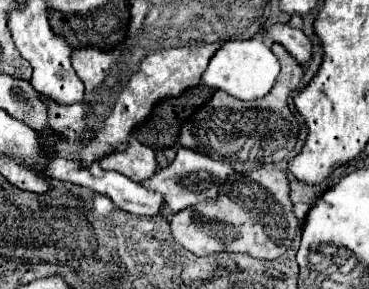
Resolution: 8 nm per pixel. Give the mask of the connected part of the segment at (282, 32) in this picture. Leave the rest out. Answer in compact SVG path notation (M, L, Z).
M272 25L270 29L262 31L266 37L272 37L272 41L280 43L286 47L286 51L298 61L298 63L308 63L312 59L312 41L302 29L290 27L290 25Z

